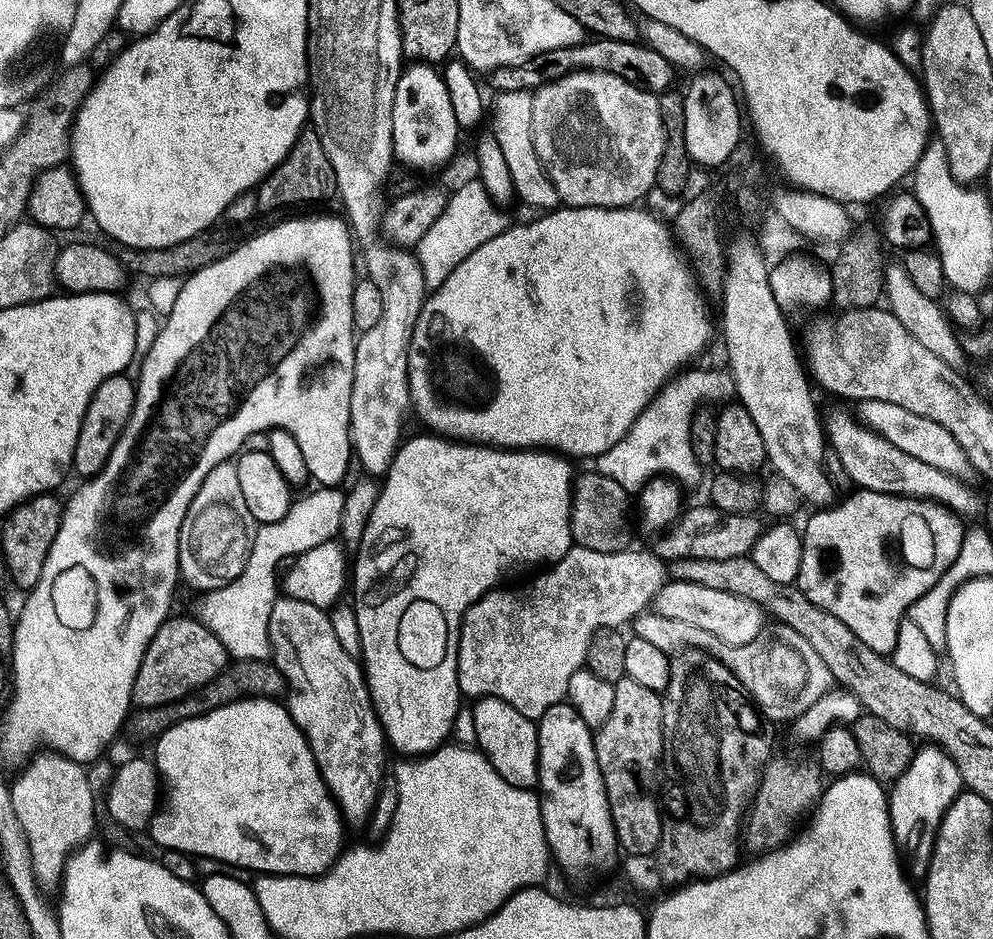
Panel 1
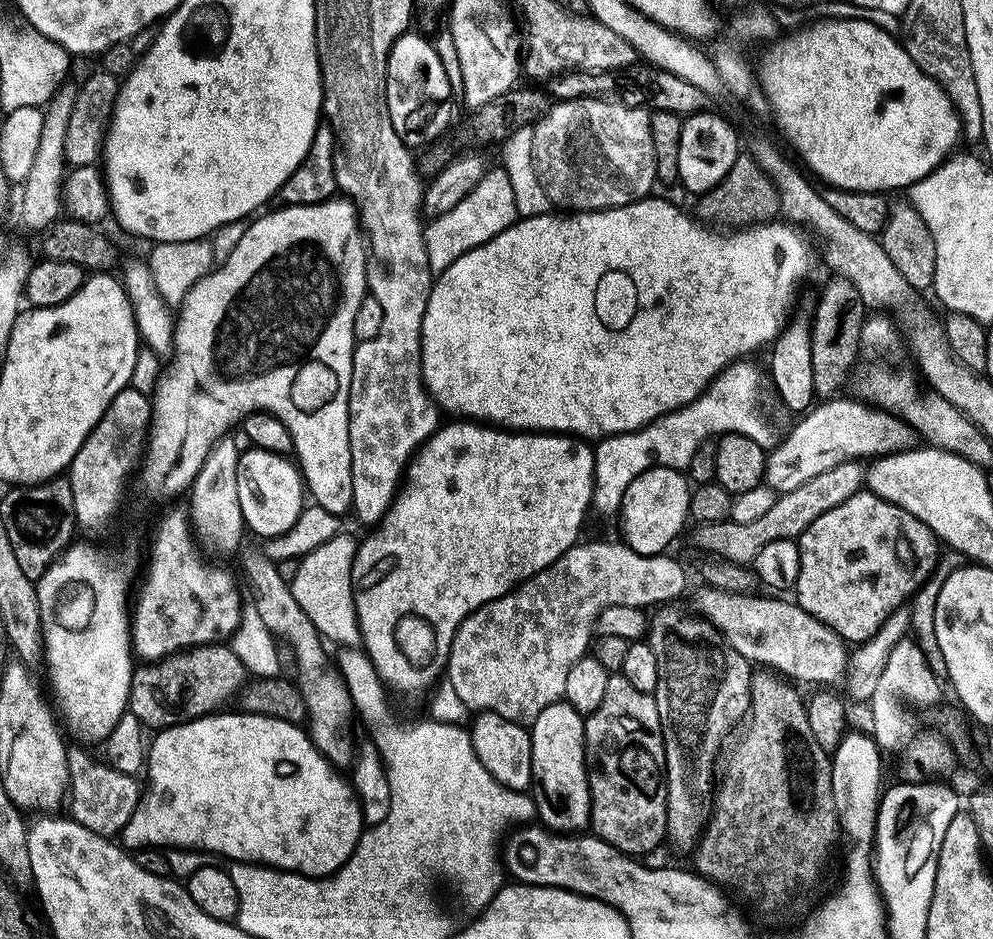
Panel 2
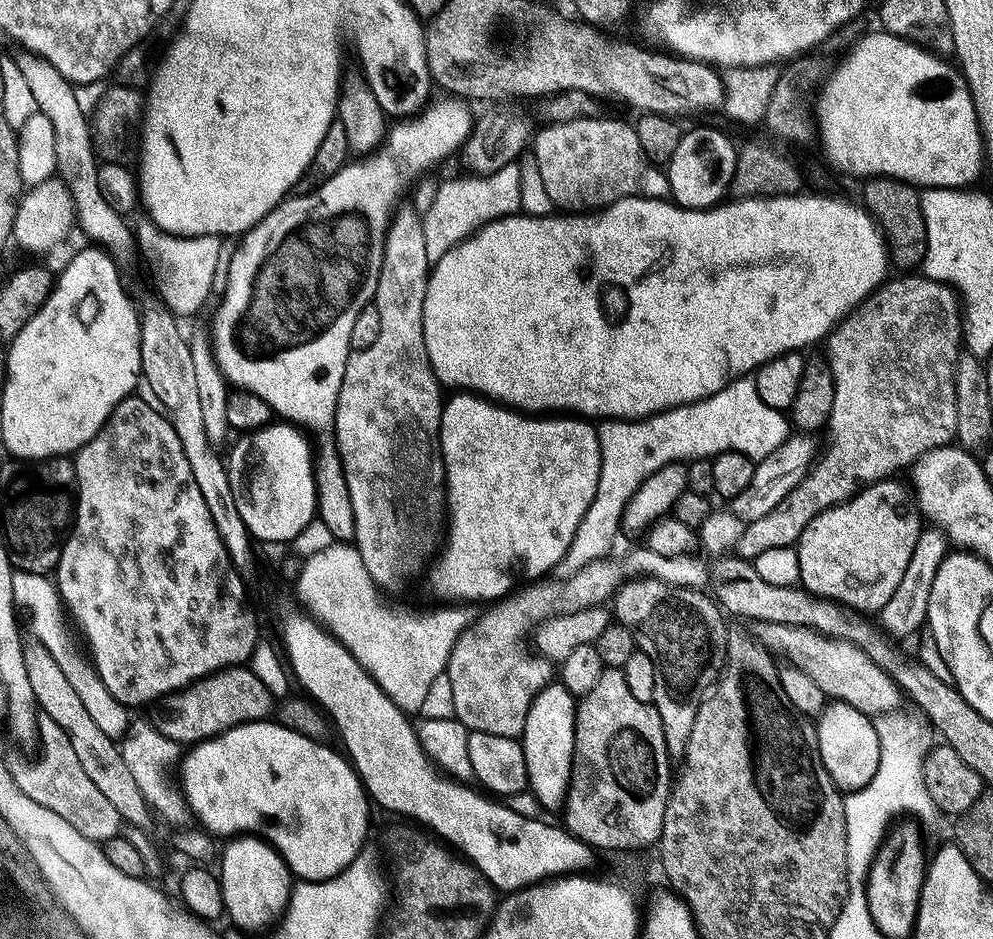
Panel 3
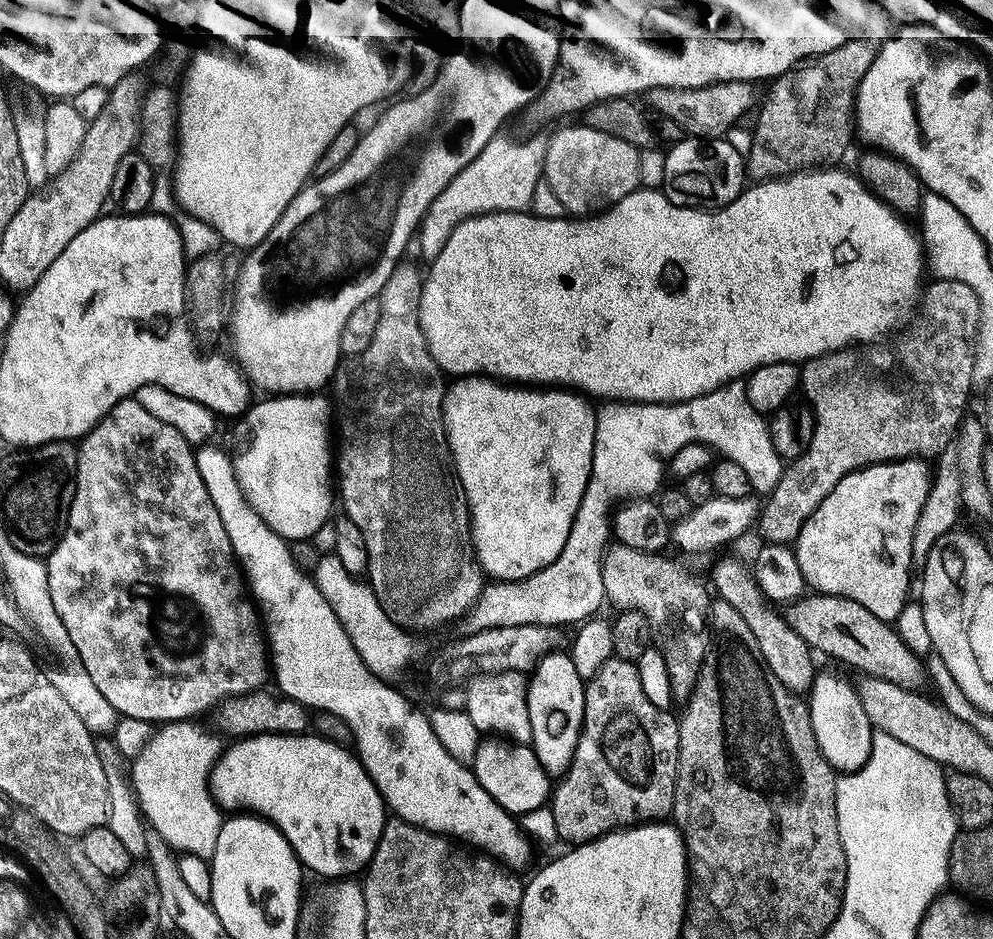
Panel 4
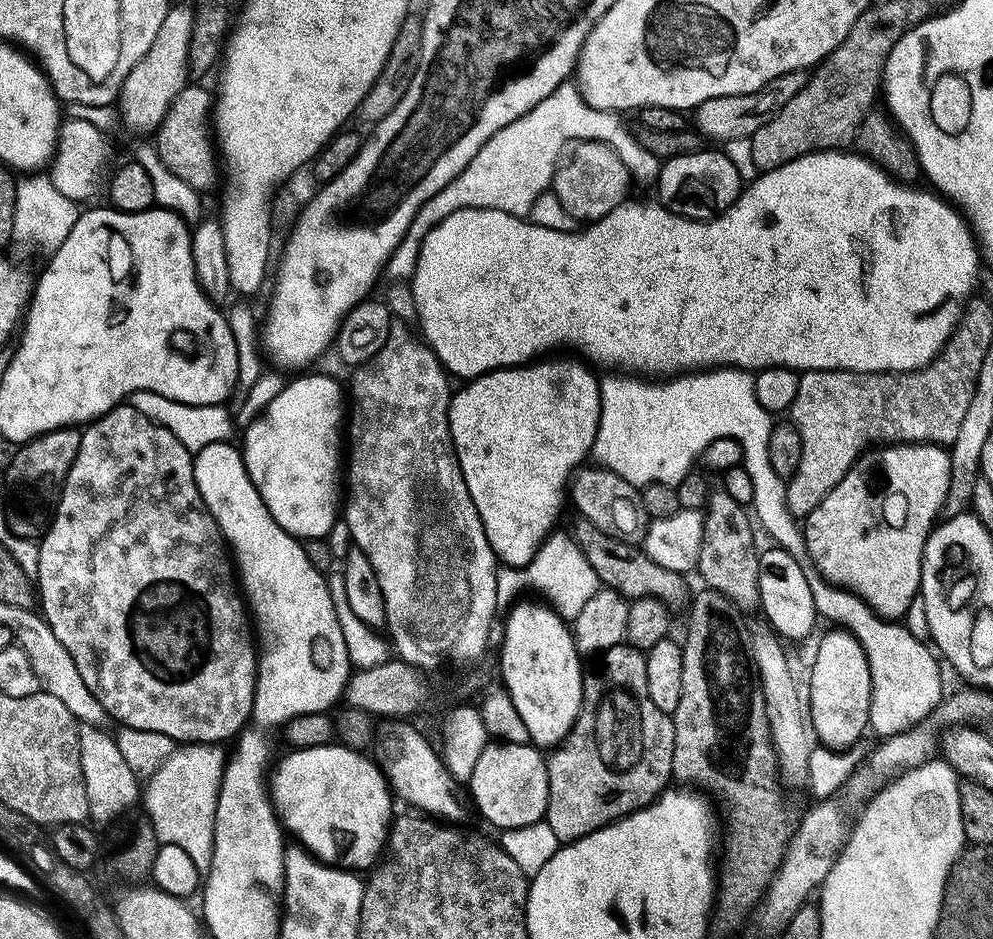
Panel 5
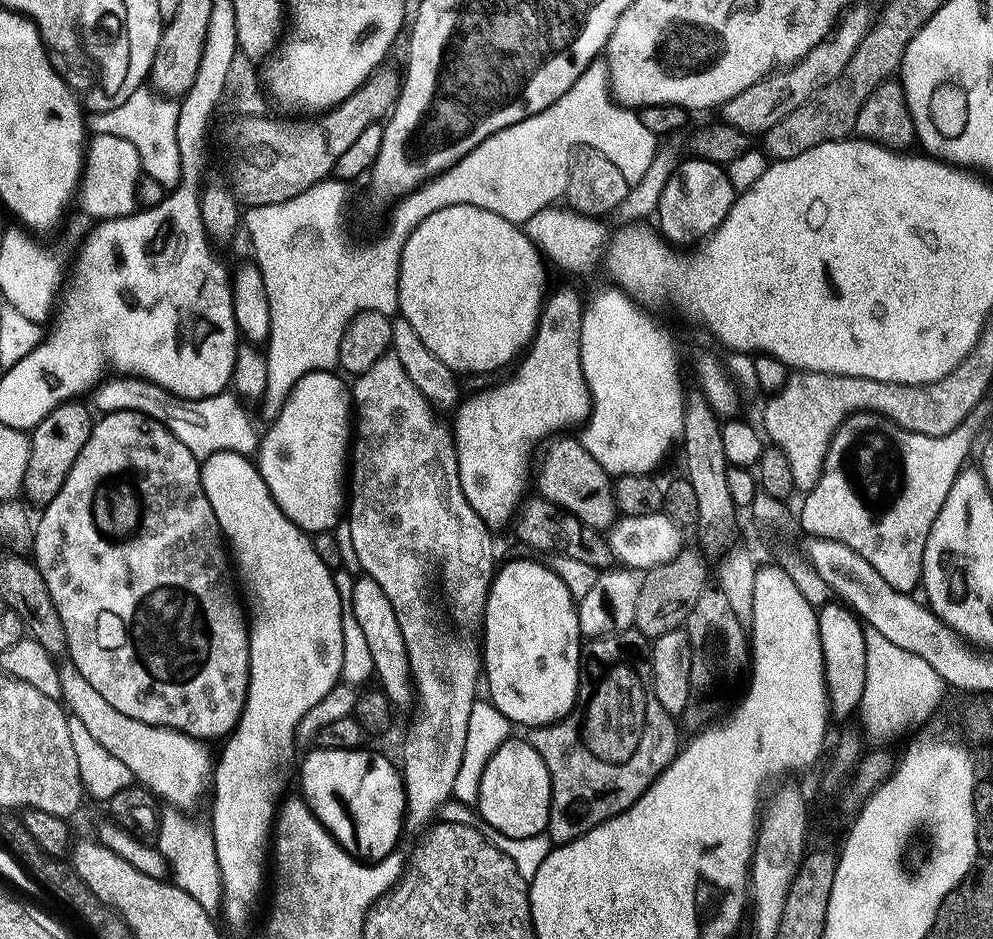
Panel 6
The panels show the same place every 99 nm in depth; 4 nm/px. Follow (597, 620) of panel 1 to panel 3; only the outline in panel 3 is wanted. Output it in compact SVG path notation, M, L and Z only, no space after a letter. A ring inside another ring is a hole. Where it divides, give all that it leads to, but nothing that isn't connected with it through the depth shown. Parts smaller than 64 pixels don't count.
M640 546L625 556L616 555L609 554L590 562L565 584L529 583L515 594L485 607L488 609L473 619L458 642L454 642L446 669L454 690L455 719L473 732L523 737L526 714L534 698L554 680L553 661L537 654L529 641L528 644L524 641L545 620L603 605L604 599L607 596L609 599L629 578L651 578L673 584L676 588L699 589L710 580L709 565L703 564L696 554L667 556L654 554L654 550Z

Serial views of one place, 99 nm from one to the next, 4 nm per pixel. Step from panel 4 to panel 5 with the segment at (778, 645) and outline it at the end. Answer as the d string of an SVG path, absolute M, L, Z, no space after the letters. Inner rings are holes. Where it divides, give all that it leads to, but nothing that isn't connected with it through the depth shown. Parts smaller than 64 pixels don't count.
M716 490L708 497L704 512L704 541L700 543L700 557L696 568L707 587L721 592L737 609L756 608L760 602L760 557L756 548L756 536L752 533L754 520L746 513L745 505L734 502L730 494Z

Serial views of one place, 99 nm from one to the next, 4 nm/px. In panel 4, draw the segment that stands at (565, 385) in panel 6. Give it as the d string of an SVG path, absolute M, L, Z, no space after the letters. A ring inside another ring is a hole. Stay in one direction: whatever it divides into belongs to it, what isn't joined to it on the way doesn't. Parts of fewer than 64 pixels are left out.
M482 375L451 381L444 393L444 429L456 465L456 477L468 499L472 545L485 577L496 582L525 580L550 566L562 554L592 473L597 409L591 403L581 393L559 386L537 390Z

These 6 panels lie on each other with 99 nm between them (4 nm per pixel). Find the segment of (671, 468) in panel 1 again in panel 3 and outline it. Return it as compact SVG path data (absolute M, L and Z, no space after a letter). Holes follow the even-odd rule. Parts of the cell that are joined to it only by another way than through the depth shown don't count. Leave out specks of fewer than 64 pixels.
M752 378L733 380L718 394L693 404L684 404L643 420L604 420L599 425L600 477L594 502L578 522L578 530L562 561L568 574L580 572L587 564L613 551L616 535L621 535L626 502L654 470L667 464L715 458L720 452L747 452L753 462L764 460L790 435L785 413L771 408L759 397Z

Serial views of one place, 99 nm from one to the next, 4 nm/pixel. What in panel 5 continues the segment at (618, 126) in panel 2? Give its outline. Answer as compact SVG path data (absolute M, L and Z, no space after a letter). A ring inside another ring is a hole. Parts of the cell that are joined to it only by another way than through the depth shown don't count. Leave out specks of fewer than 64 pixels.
M578 140L561 159L550 188L555 192L558 202L562 202L564 209L576 221L591 222L610 214L614 206L629 199L628 184L628 168L611 144L604 144L601 140Z

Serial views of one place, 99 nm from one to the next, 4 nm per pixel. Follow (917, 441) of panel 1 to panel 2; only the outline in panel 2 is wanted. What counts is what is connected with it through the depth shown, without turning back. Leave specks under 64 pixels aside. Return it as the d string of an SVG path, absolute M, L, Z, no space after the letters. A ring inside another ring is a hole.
M844 399L825 400L804 412L788 437L768 452L764 483L773 492L798 490L798 486L810 482L810 478L818 478L818 474L826 474L826 470L834 470L834 466L847 460L860 460L864 456L879 458L913 447L913 431L897 415L869 406L859 399Z

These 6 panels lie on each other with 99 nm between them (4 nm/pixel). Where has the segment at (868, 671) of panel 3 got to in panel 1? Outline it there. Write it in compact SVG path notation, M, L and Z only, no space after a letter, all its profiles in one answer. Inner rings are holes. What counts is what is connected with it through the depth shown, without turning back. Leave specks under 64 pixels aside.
M669 579L662 590L658 590L654 610L662 614L662 618L674 618L699 626L701 630L714 634L714 638L723 644L745 644L757 640L766 628L766 613L757 604L726 594L726 590L710 590L710 586L698 586L694 582Z

